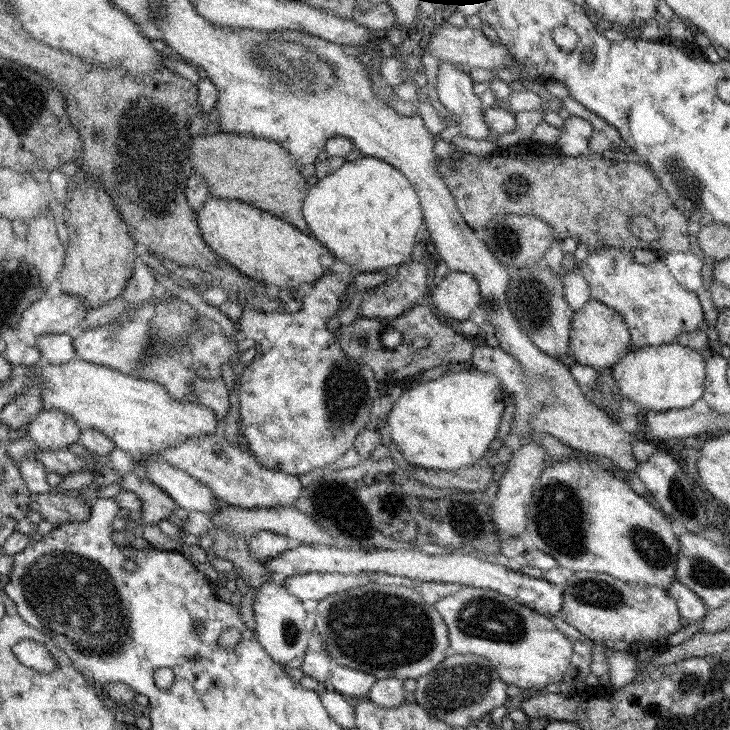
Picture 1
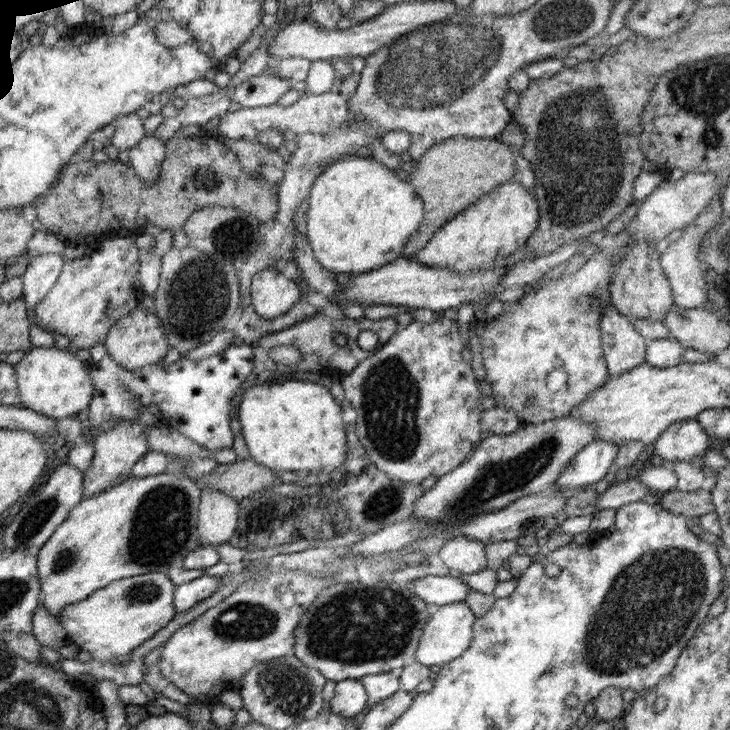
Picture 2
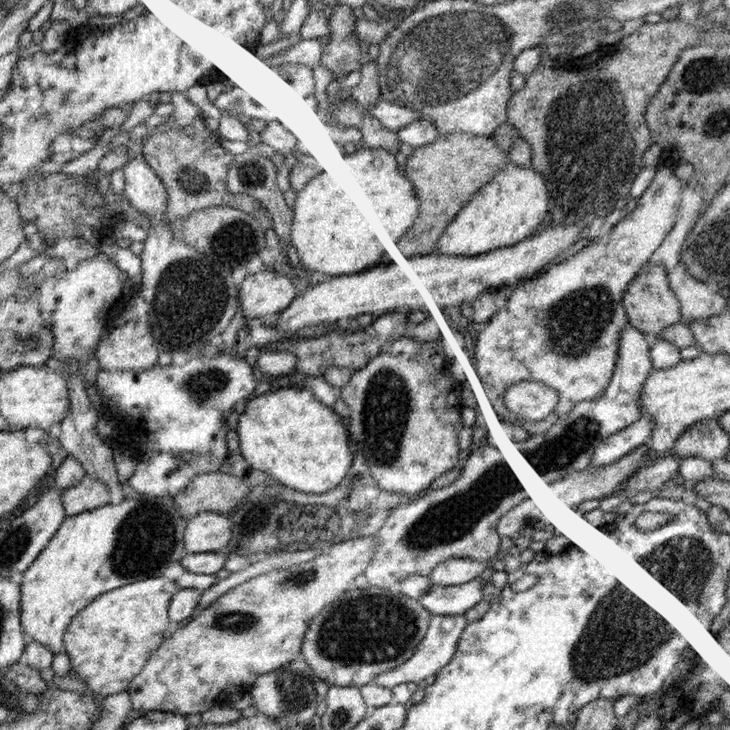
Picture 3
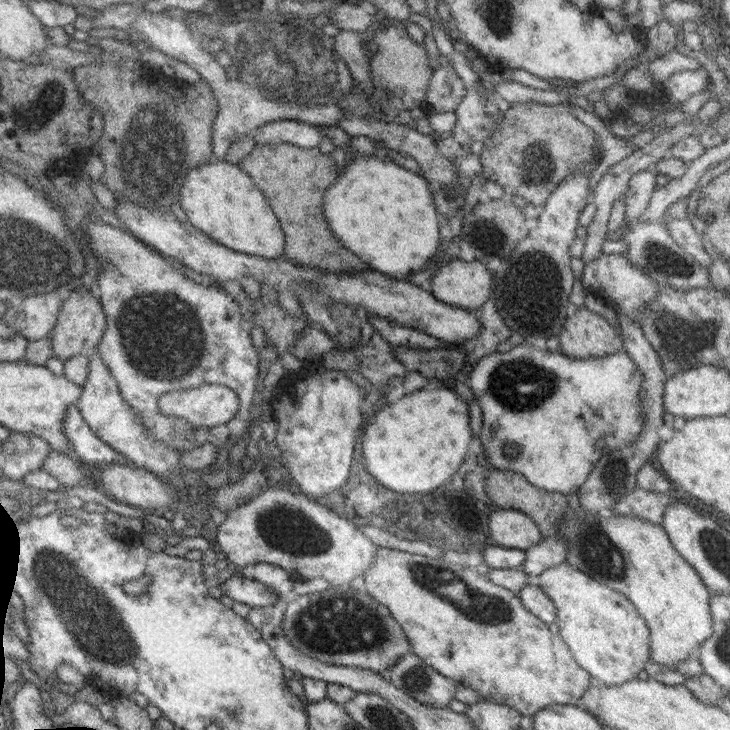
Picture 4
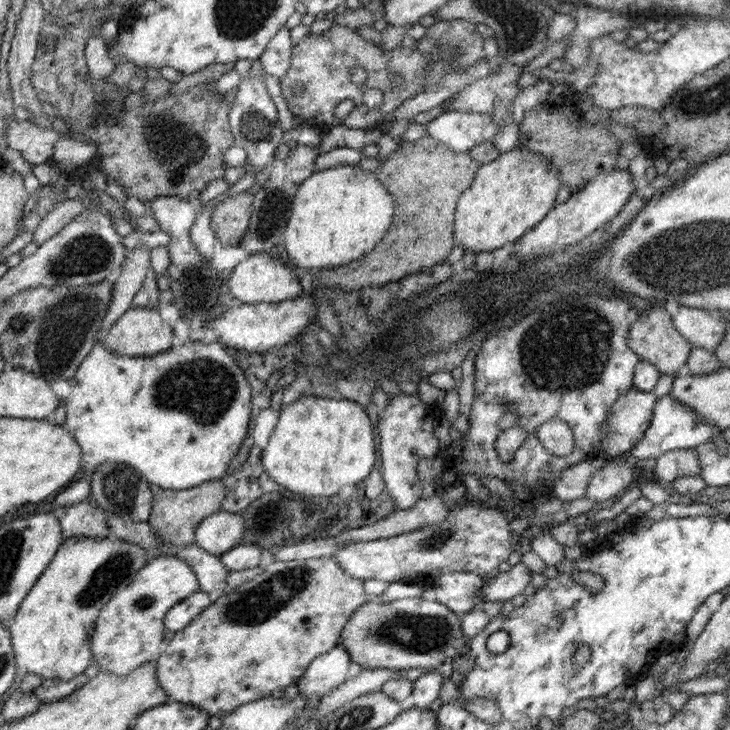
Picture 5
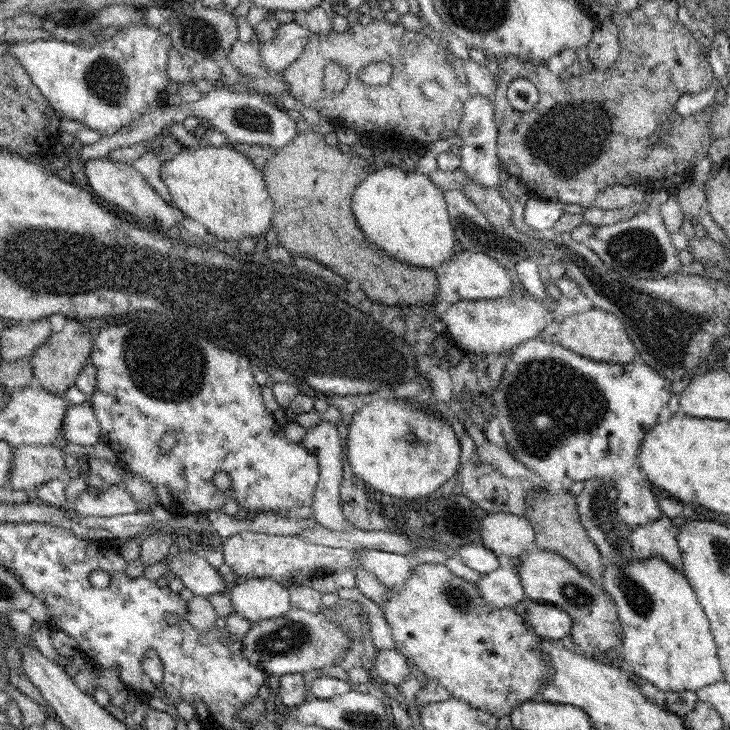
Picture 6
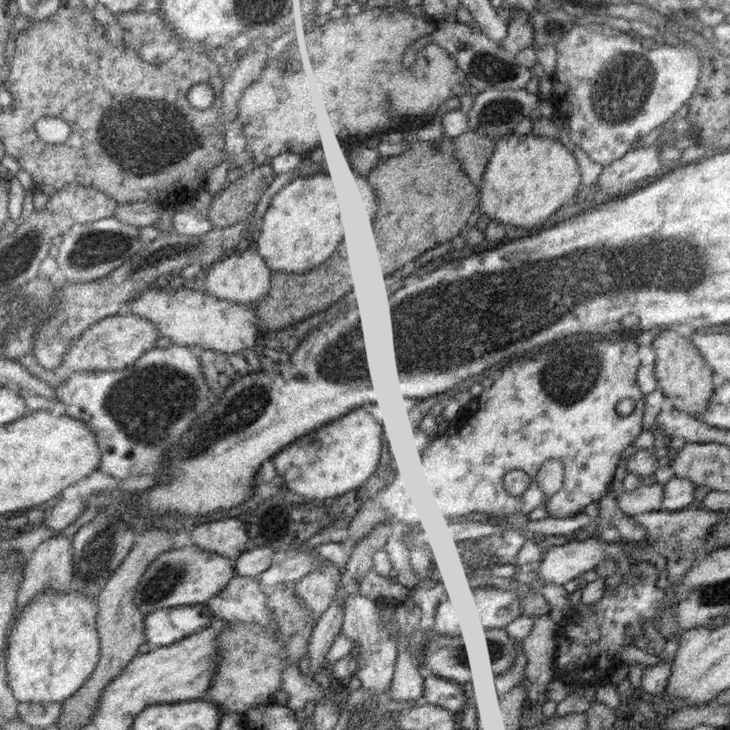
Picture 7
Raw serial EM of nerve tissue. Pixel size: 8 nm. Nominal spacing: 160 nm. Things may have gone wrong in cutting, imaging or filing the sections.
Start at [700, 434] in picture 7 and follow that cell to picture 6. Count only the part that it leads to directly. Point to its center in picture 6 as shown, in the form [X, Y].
[80, 427]

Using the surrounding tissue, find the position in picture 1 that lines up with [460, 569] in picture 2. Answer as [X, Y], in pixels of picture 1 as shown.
[269, 569]

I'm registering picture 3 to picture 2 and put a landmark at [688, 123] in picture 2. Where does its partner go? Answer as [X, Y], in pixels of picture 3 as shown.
[703, 111]

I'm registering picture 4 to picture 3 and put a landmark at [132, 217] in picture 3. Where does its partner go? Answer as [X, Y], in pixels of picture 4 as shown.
[588, 209]

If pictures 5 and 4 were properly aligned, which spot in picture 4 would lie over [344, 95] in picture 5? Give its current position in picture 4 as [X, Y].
[385, 95]

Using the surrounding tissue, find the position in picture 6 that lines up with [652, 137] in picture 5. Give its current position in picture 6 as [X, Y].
[77, 137]

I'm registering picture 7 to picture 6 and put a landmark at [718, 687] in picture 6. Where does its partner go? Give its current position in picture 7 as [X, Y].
[0, 690]

